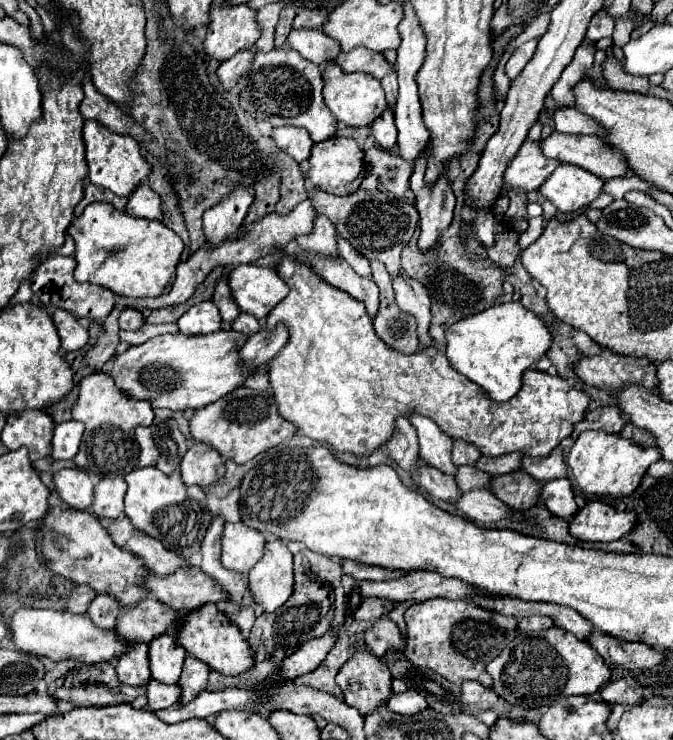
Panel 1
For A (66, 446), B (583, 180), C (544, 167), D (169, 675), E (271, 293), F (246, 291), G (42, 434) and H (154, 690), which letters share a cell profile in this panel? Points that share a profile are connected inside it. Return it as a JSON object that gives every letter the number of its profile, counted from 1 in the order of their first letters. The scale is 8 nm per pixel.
{"A":1,"B":2,"C":3,"D":4,"E":5,"F":5,"G":6,"H":7}

